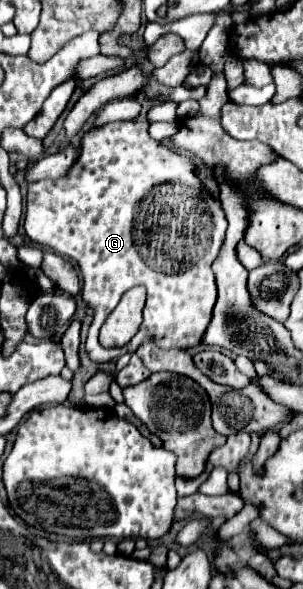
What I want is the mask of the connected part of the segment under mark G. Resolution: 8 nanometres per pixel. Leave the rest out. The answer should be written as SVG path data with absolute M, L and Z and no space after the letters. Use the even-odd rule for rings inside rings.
M135 119L135 121L113 121L113 123L107 123L107 125L99 127L99 129L87 131L83 135L83 139L81 139L83 153L81 153L79 161L71 167L71 171L65 177L57 179L57 181L43 179L43 181L31 183L29 185L29 193L27 193L27 209L25 209L25 221L23 221L27 237L33 243L41 243L41 245L51 247L57 255L73 259L79 265L81 281L83 281L81 283L81 299L83 299L83 303L89 309L93 309L93 323L91 323L91 329L89 329L89 335L87 335L87 343L85 343L85 349L87 349L91 361L111 361L111 359L117 359L117 357L123 355L125 347L105 349L105 347L99 345L97 335L99 335L101 325L105 323L109 313L117 307L121 295L129 287L143 285L147 289L147 303L145 303L145 309L143 309L143 323L141 323L137 339L133 339L133 353L137 351L137 347L143 345L143 339L153 339L157 343L157 347L161 347L161 349L169 349L169 347L185 347L185 349L189 349L189 347L199 345L199 341L201 341L201 337L203 337L203 333L205 333L205 329L207 329L207 325L211 321L211 311L213 311L213 305L215 305L215 299L217 299L217 287L215 287L215 277L213 277L213 271L211 271L211 263L217 259L221 243L225 241L225 229L227 229L225 211L223 211L219 199L215 199L209 191L203 189L203 183L195 175L195 169L197 169L195 161L189 159L189 157L183 157L183 155L179 155L175 151L171 151L165 145L161 145L159 141L155 141L149 135L147 129L149 129L149 121Z

